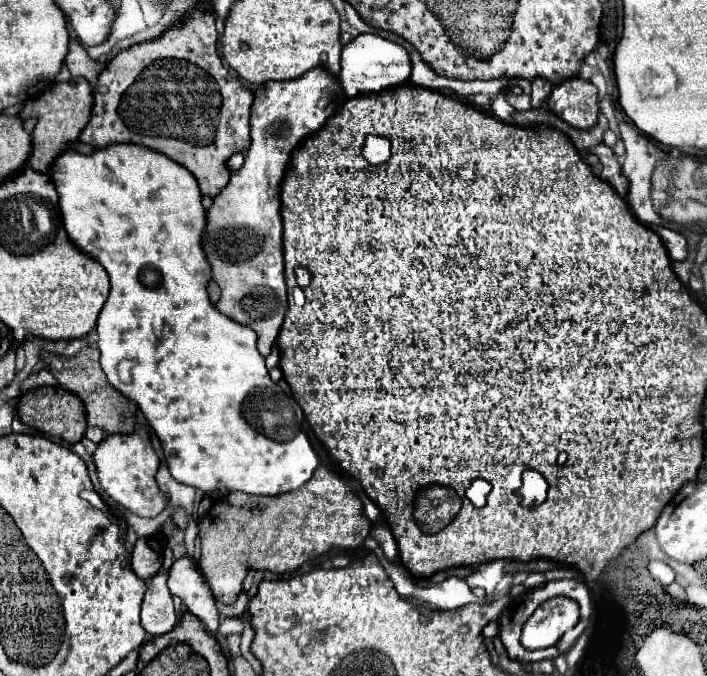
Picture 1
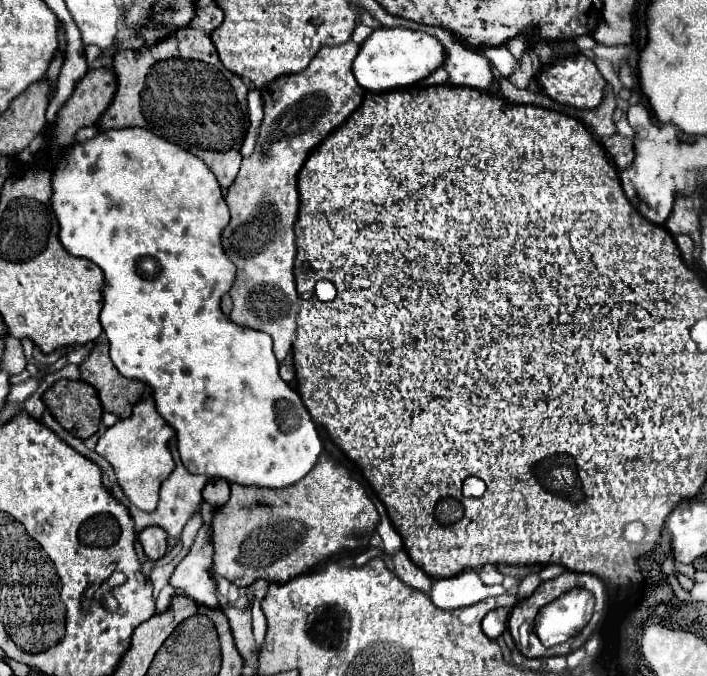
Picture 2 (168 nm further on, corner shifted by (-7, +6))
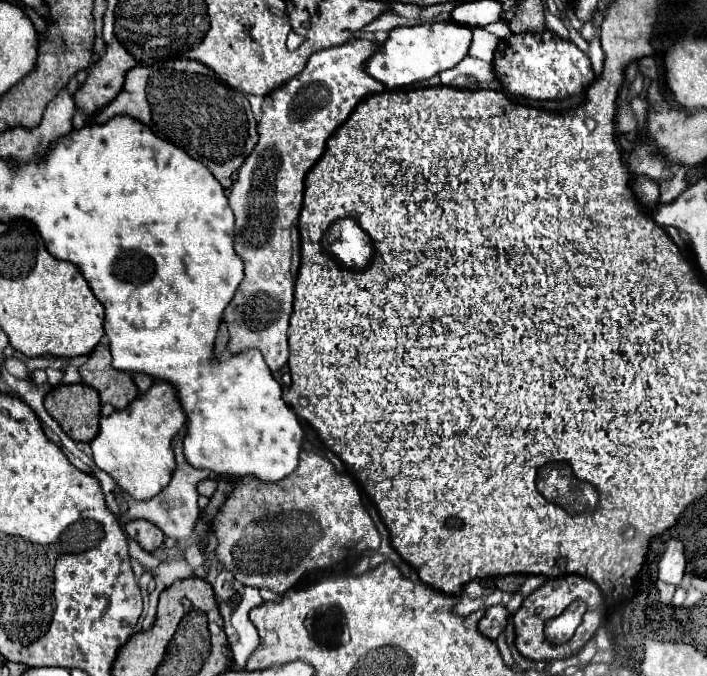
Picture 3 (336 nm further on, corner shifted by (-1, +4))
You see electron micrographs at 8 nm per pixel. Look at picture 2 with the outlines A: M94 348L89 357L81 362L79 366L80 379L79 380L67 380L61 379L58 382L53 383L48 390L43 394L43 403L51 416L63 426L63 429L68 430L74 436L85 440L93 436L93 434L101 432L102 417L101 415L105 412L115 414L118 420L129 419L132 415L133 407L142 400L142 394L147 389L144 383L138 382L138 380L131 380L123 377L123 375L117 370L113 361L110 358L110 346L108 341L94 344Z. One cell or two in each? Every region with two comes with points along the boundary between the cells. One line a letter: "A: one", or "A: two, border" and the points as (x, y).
A: two, border (80, 380), (85, 381), (94, 389), (103, 411)

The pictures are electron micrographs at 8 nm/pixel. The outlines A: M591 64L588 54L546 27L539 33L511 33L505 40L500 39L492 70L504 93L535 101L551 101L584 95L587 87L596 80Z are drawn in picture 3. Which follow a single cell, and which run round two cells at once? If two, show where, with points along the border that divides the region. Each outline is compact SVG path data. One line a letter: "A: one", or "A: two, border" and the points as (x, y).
A: one

